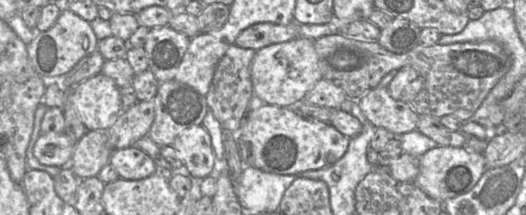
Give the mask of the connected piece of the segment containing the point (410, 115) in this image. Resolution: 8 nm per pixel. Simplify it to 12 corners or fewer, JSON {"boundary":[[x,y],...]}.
{"boundary":[[387,87],[356,103],[375,128],[395,136],[417,130],[419,115]]}

